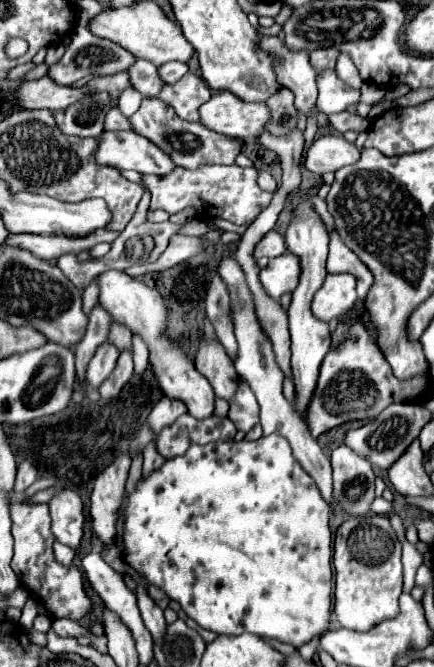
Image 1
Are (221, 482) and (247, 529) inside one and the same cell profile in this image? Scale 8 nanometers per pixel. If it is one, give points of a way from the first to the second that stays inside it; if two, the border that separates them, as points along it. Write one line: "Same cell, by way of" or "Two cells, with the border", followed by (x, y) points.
Same cell, by way of (229, 506)

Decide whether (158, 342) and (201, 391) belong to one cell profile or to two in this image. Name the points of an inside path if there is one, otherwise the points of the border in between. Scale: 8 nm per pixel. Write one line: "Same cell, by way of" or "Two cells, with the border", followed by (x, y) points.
Same cell, by way of (195, 393)

